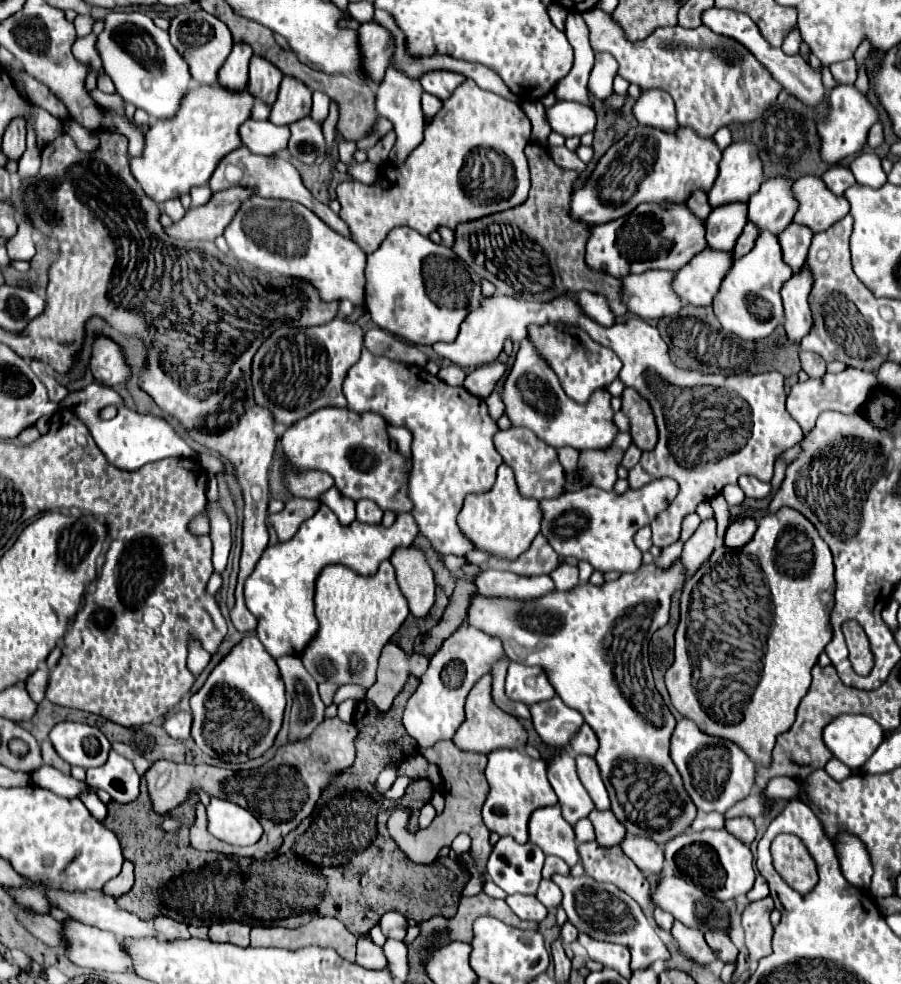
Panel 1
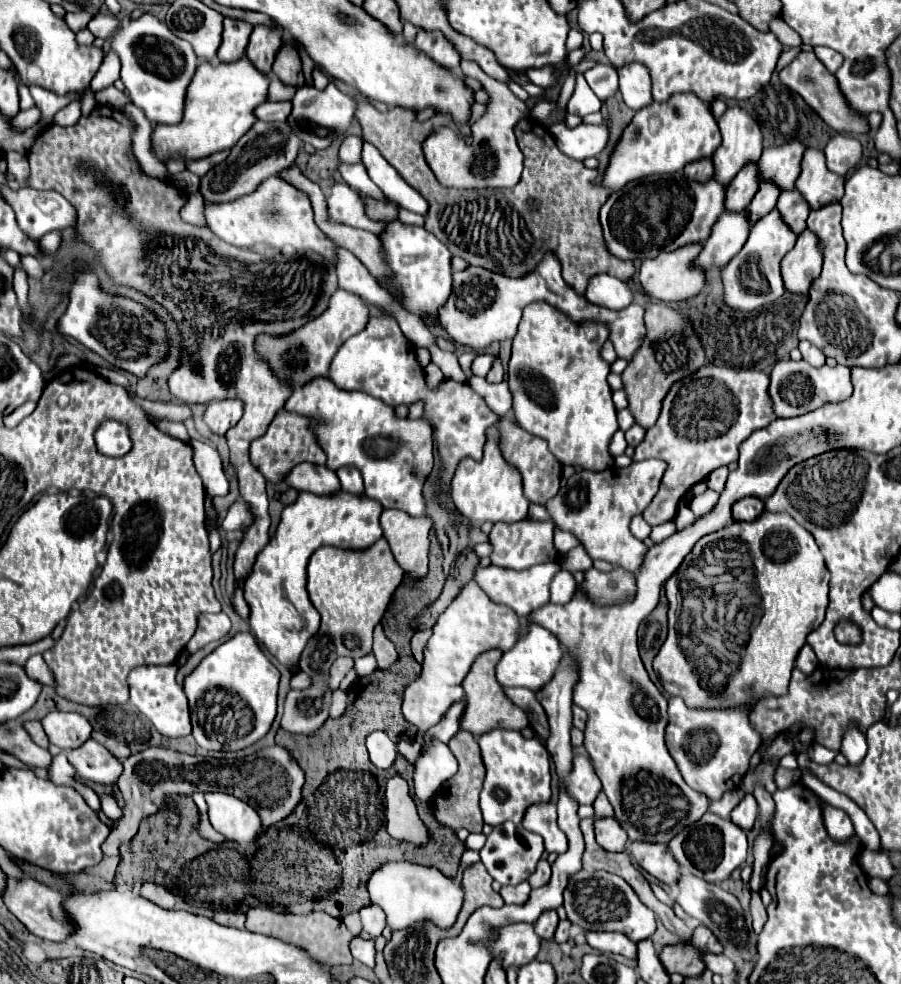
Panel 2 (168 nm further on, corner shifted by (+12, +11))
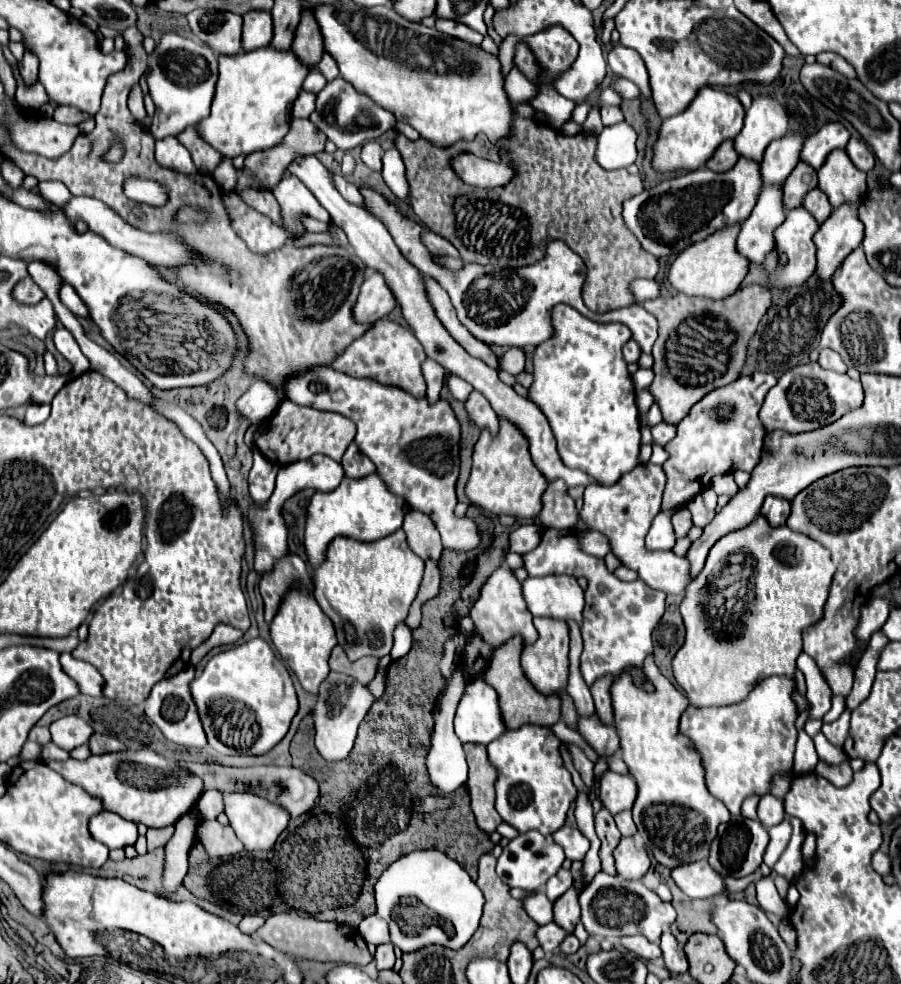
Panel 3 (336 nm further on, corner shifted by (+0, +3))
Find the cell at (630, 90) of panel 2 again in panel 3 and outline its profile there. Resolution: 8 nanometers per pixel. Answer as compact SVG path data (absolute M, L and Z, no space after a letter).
M613 44L607 54L607 62L609 62L609 68L613 70L615 76L635 82L641 88L641 94L645 98L651 96L649 74L647 74L645 62L641 60L641 56L635 50L631 50L623 44Z

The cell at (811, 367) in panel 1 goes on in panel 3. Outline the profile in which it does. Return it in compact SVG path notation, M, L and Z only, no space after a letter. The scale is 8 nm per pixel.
M823 348L823 350L819 352L819 364L821 364L825 370L835 370L835 372L839 372L839 374L845 374L845 372L847 372L847 366L845 366L845 362L841 360L841 356L839 356L837 352L829 350L829 348Z

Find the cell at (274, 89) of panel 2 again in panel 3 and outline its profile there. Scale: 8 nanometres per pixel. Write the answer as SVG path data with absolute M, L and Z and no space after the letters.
M317 69L308 74L303 83L302 91L307 90L310 92L315 92L317 94L325 87L326 84L326 78Z

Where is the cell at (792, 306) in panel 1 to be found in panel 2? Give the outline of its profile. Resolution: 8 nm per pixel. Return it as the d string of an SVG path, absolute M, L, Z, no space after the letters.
M813 232L799 234L795 246L781 260L781 276L785 290L795 294L807 294L809 284L821 272L821 250Z

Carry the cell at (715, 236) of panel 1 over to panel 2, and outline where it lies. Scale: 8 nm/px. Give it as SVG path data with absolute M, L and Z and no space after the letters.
M747 164L737 176L735 180L731 180L731 184L725 190L725 210L729 212L741 212L749 206L753 194L757 192L759 182L757 182L757 166L755 164Z

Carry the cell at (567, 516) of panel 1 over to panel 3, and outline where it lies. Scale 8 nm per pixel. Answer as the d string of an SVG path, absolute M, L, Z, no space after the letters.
M651 462L633 468L631 472L623 474L623 478L613 486L591 484L585 488L585 502L581 510L581 518L585 520L591 530L599 530L611 542L613 554L617 554L623 566L633 568L639 572L639 578L653 590L661 590L665 594L683 594L687 584L693 580L689 572L689 560L679 558L673 552L647 552L645 550L645 534L653 518L661 510L661 496L665 488L665 472L661 466Z

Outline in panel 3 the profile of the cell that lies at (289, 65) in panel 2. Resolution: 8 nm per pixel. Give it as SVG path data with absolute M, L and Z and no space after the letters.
M305 8L301 14L301 22L295 30L295 38L293 38L293 46L295 54L299 56L301 62L311 64L315 68L315 64L321 60L323 54L323 34L319 32L319 24L311 12L311 8Z

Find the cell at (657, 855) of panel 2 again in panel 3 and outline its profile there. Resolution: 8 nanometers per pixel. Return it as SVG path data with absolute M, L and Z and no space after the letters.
M707 860L683 864L675 870L671 870L671 876L689 898L705 900L705 898L725 894L725 890L727 890L725 878L719 876L719 872L715 872L711 868L711 864L707 864Z

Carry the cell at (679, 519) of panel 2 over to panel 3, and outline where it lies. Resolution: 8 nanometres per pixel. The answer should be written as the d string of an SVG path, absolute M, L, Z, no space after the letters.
M701 494L695 496L695 500L689 500L687 508L689 508L691 516L693 516L693 524L695 524L695 526L701 526L701 528L707 526L707 524L713 520L713 516L715 516L715 512L709 512L709 510L705 508Z

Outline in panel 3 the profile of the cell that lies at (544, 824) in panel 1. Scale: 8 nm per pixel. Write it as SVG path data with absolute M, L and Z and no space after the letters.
M563 826L553 834L553 840L565 850L565 856L569 860L583 860L589 850L589 840L577 828Z

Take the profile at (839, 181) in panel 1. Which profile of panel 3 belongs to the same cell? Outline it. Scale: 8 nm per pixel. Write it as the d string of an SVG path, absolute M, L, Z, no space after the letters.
M851 138L847 144L847 154L853 160L853 164L859 170L871 170L875 164L875 154L871 152L871 148L861 140L861 138Z

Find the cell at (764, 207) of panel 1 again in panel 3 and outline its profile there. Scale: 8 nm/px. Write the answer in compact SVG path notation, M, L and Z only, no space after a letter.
M827 122L805 140L805 146L801 150L801 160L819 170L827 154L835 148L845 148L849 138L851 132L845 126L841 126L839 122Z

